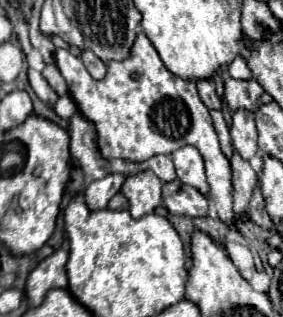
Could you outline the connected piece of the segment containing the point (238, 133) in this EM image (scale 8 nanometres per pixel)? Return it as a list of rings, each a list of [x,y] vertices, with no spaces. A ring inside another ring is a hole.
[[[238,109],[232,115],[232,145],[234,149],[244,157],[252,159],[258,151],[258,133],[256,133],[256,123],[254,123],[254,113],[246,109]]]

